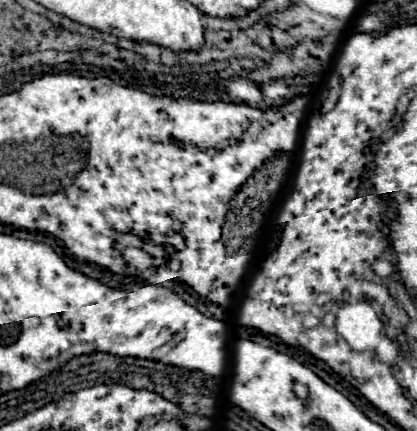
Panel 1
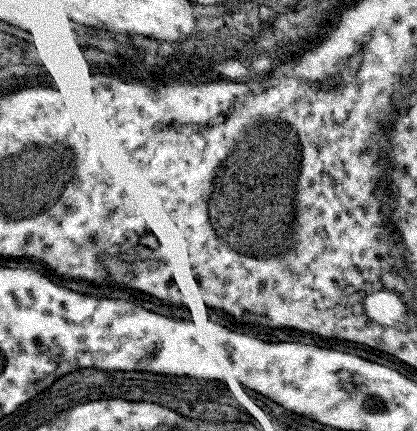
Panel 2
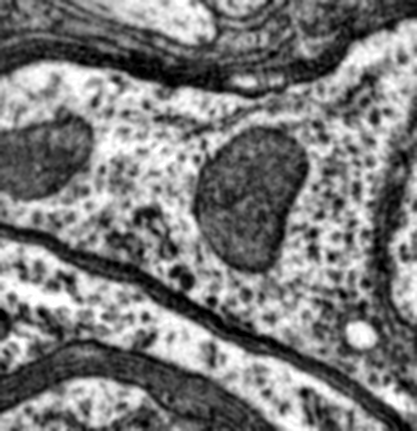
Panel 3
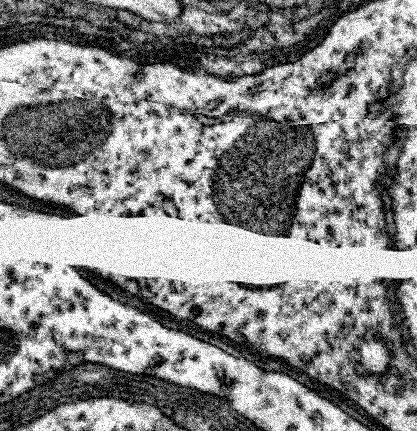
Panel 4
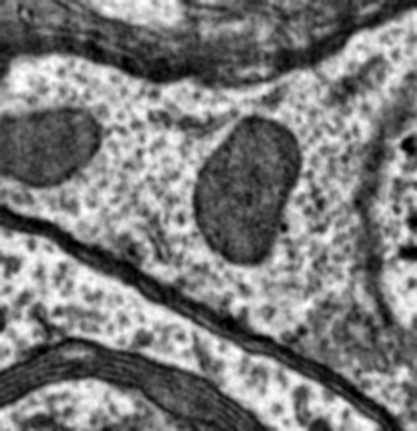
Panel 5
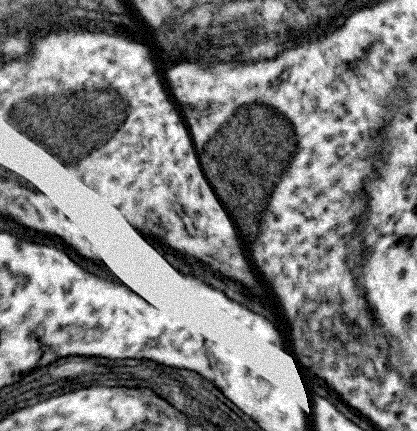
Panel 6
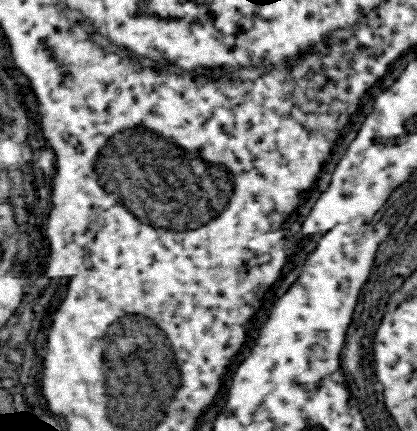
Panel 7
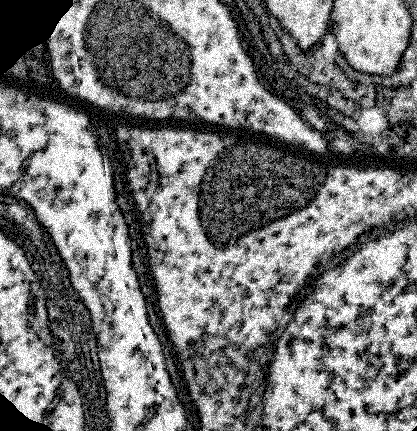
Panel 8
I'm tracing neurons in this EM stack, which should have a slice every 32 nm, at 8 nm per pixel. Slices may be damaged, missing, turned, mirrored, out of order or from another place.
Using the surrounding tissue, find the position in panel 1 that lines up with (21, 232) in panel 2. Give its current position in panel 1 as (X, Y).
(36, 206)

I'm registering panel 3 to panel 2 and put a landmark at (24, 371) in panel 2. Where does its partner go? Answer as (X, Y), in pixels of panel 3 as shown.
(27, 337)

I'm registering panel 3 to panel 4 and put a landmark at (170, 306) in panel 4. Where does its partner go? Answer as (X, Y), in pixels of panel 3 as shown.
(162, 274)

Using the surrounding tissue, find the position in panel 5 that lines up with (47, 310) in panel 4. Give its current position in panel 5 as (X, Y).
(31, 288)

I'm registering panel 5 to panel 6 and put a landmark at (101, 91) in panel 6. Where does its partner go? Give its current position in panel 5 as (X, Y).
(73, 111)

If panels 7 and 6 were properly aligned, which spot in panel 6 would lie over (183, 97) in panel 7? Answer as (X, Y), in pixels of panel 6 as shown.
(329, 188)

